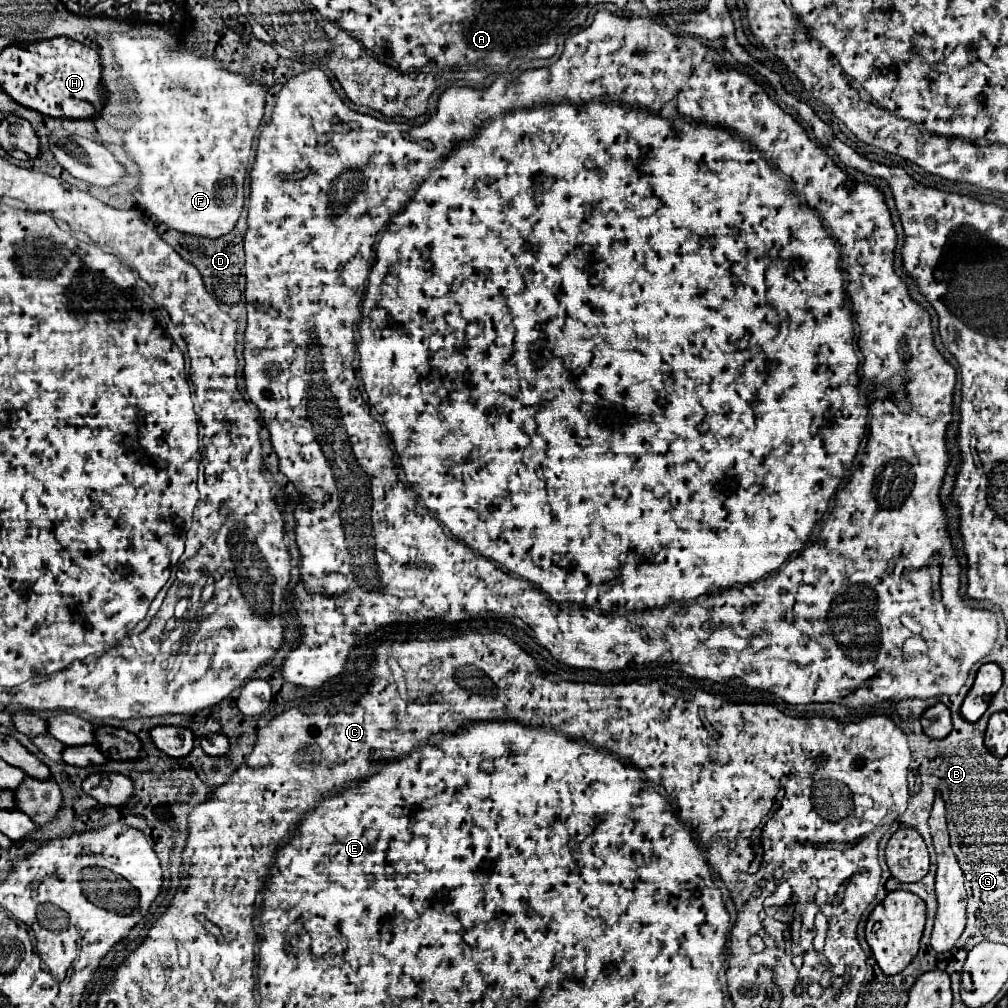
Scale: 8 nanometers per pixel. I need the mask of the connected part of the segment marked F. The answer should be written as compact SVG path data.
M145 38L145 40L133 40L127 42L127 46L123 46L123 54L119 54L119 62L121 66L121 76L123 80L133 84L133 90L137 94L137 114L141 116L141 120L137 120L131 128L127 128L127 152L131 154L131 158L141 166L141 182L139 186L133 190L135 198L151 210L151 214L155 214L161 222L165 222L167 226L179 230L179 232L187 232L187 234L195 234L195 236L207 236L207 238L219 238L223 234L227 234L229 230L233 230L241 208L243 208L243 182L247 176L247 168L249 168L249 156L251 156L251 146L253 146L253 138L261 128L261 120L263 120L263 106L265 106L265 88L249 78L243 78L239 74L231 74L225 68L221 68L215 60L195 54L195 52L187 52L187 54L179 54L179 52L167 52L167 46L163 42Z

